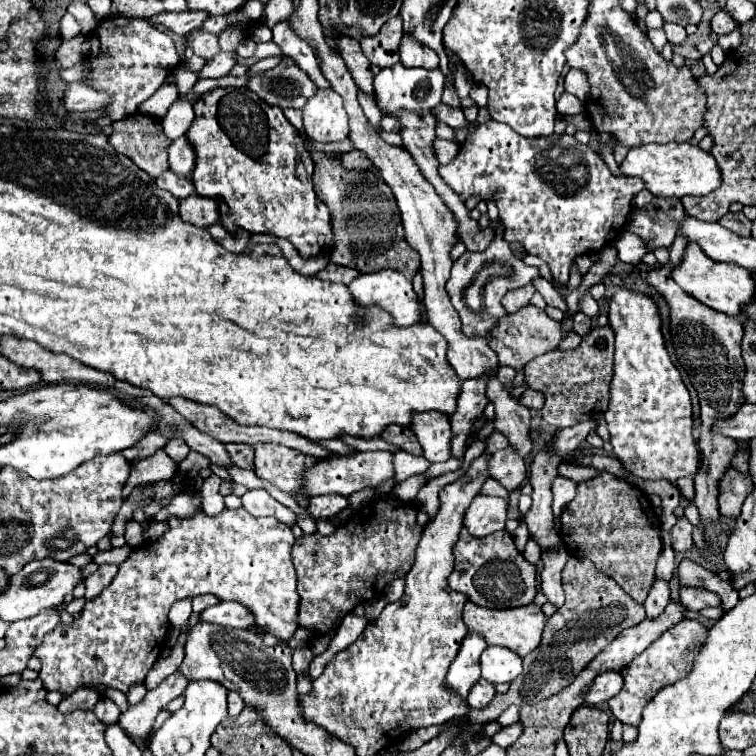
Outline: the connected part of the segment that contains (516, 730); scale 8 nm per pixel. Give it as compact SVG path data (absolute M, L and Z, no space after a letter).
M516 723L516 725L510 725L510 727L502 727L494 737L492 737L492 743L496 743L496 745L500 745L500 747L508 747L510 743L514 743L516 739L518 739L518 735L522 733L522 729L520 729L520 723Z

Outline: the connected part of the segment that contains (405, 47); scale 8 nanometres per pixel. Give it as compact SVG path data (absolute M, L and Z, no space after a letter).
M402 39L400 43L400 59L406 67L422 67L422 69L438 69L438 55L430 51L430 47L422 47L414 43L414 39Z

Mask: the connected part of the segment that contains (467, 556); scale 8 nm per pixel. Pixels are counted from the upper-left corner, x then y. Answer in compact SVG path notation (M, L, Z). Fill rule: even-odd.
M466 529L460 531L460 539L454 545L456 565L448 583L454 591L468 595L468 599L480 607L522 607L534 601L536 587L536 567L528 563L514 545L514 537L508 531L496 531L484 539L474 539Z

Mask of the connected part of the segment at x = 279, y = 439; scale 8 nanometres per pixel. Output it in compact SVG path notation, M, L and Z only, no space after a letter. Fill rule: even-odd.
M172 397L170 399L170 405L186 419L190 421L196 429L200 429L202 433L222 441L222 443L250 443L250 445L256 445L256 443L282 443L282 445L288 445L290 449L296 449L296 451L302 451L306 455L314 455L314 457L328 457L328 455L334 455L332 451L328 451L326 447L322 447L320 443L314 443L310 439L302 439L300 435L294 435L294 433L288 433L288 431L276 431L276 429L266 429L266 427L242 427L238 423L234 423L230 417L226 417L222 411L218 411L216 407L202 407L198 403L192 403L192 401L186 401L186 399L180 399L180 397Z

